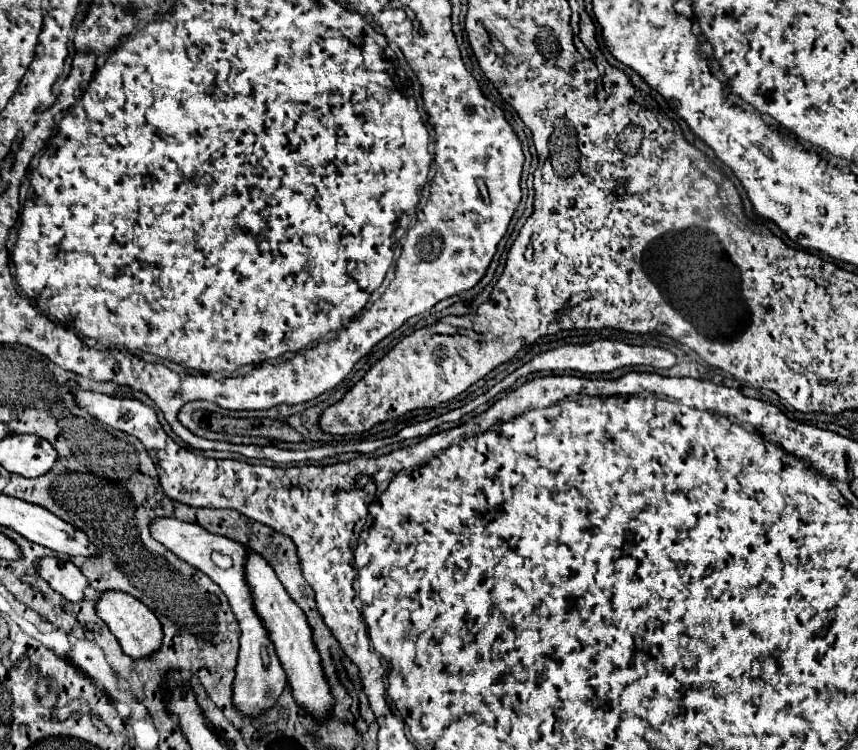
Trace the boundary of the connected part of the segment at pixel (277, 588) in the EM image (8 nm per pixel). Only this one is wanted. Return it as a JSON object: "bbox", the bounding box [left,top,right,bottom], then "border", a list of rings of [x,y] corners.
{"bbox":[246,551,332,719],"border":[[[250,551],[248,563],[246,563],[246,581],[250,583],[258,615],[262,617],[264,625],[268,627],[270,641],[274,643],[276,653],[280,657],[280,663],[282,663],[282,667],[288,675],[288,685],[292,687],[294,699],[304,709],[308,709],[314,717],[322,719],[332,709],[332,695],[328,691],[328,685],[326,685],[326,679],[324,679],[324,673],[322,673],[322,667],[320,667],[318,651],[314,649],[314,643],[312,643],[312,631],[308,627],[306,615],[290,599],[284,585],[276,577],[274,569],[254,551]]]}

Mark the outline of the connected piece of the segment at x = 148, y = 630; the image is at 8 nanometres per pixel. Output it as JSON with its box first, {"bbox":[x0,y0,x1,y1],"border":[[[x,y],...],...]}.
{"bbox":[96,591,164,659],"border":[[[108,591],[98,601],[96,613],[108,625],[108,629],[114,633],[114,637],[118,639],[122,651],[128,657],[132,657],[132,659],[146,659],[146,657],[152,657],[154,653],[160,651],[162,637],[164,637],[162,635],[162,625],[160,625],[158,617],[142,601],[134,599],[132,595],[120,593],[120,591]]]}

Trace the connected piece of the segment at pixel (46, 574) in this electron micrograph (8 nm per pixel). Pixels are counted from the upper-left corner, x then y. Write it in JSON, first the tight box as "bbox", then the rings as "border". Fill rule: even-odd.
{"bbox":[38,557,90,603],"border":[[[44,557],[38,561],[38,573],[64,599],[72,603],[84,601],[84,591],[90,587],[90,581],[72,561],[64,561],[60,557]]]}

